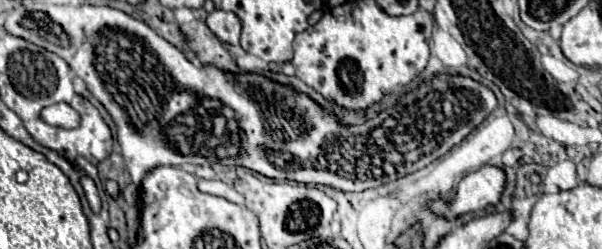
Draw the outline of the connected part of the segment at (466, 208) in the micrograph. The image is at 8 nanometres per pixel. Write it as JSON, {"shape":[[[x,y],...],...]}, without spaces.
{"shape":[[[484,165],[478,171],[468,173],[460,183],[452,201],[430,201],[428,209],[448,221],[456,221],[462,215],[484,211],[500,205],[506,189],[506,173],[502,167]]]}

